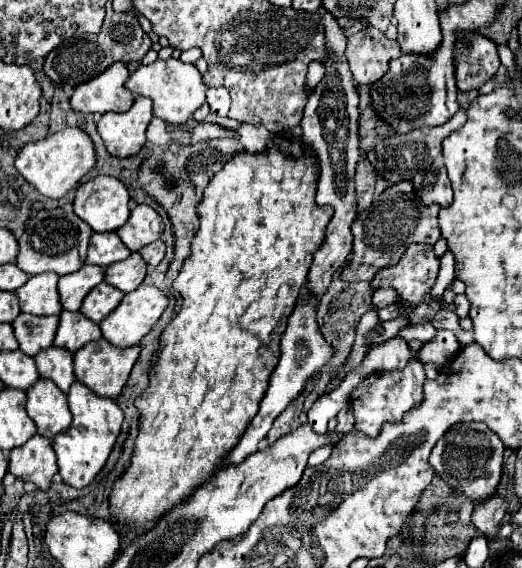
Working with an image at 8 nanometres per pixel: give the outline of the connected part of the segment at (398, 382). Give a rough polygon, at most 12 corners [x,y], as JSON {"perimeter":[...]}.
{"perimeter":[[423,365],[365,377],[355,429],[377,437],[423,401]]}

